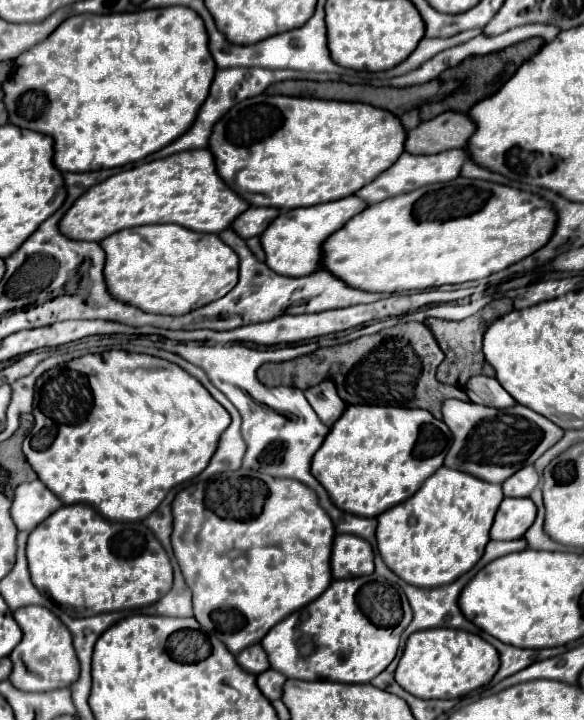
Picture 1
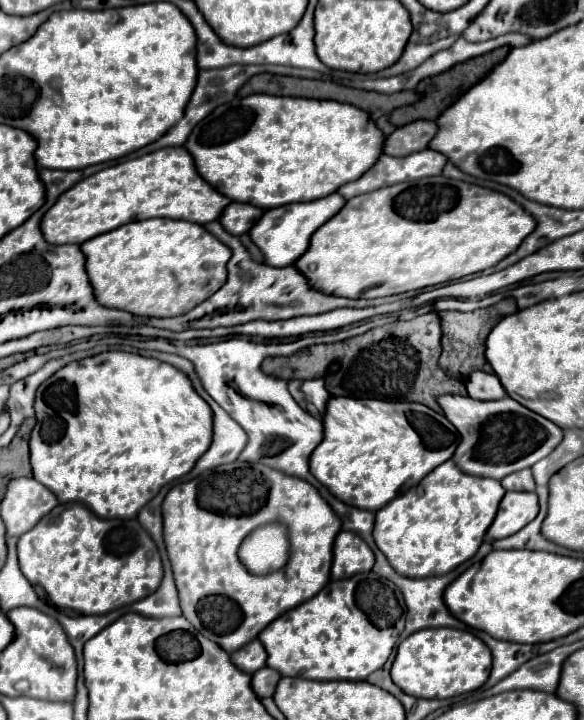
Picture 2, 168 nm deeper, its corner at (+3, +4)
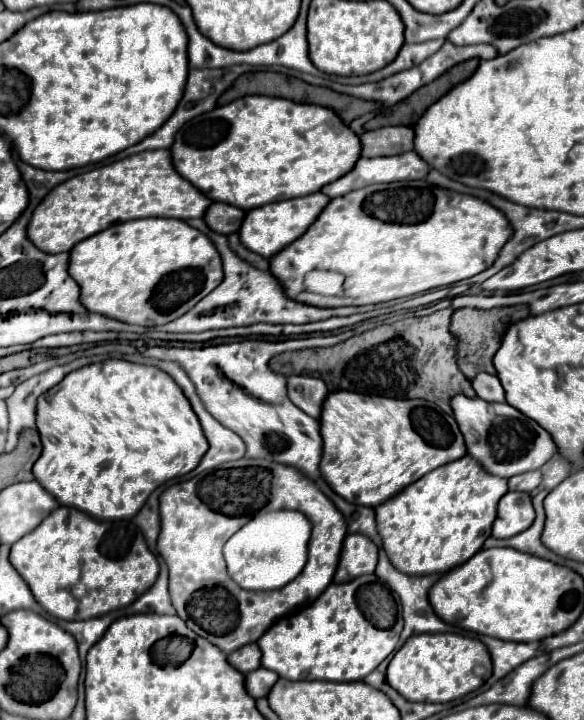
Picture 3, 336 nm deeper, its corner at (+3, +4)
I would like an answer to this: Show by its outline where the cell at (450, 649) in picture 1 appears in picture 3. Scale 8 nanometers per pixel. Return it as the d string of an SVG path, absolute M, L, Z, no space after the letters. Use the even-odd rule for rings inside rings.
M421 633L405 641L387 667L387 683L407 701L447 703L479 689L491 677L487 647L459 633Z

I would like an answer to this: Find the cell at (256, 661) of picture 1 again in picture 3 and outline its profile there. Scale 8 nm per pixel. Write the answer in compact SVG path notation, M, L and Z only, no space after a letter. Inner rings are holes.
M249 643L247 647L241 647L239 651L227 655L227 661L241 673L255 671L257 667L261 667L261 649L257 643Z

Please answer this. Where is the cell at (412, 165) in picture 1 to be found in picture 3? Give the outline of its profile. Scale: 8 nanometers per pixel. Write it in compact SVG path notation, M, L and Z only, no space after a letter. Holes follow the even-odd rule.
M407 151L395 157L375 157L375 159L359 159L353 171L323 187L323 193L329 197L347 195L349 191L375 185L375 183L393 183L393 181L413 181L425 179L431 167L415 153Z

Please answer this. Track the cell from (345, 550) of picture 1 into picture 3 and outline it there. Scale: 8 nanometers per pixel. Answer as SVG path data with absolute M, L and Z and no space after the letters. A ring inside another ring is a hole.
M349 533L343 541L341 559L333 583L345 583L359 575L373 573L377 565L377 545L359 533Z

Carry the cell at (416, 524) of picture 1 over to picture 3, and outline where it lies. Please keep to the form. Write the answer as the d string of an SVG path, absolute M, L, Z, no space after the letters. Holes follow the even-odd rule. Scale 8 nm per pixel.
M469 455L437 467L399 495L375 507L383 549L397 571L407 575L445 573L471 559L491 535L497 503L507 493L507 479L493 477Z

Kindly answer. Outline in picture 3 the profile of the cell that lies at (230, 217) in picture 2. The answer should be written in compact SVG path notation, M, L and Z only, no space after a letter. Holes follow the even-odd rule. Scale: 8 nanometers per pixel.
M213 203L207 213L205 213L205 223L215 231L215 233L223 233L223 235L231 235L237 233L241 223L243 223L243 215L245 211L233 205L225 205L225 203Z

